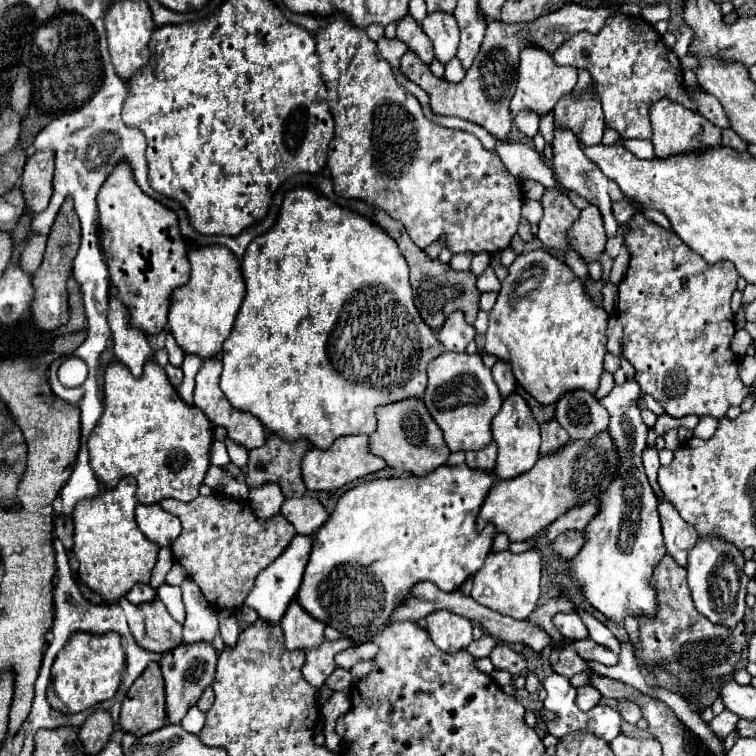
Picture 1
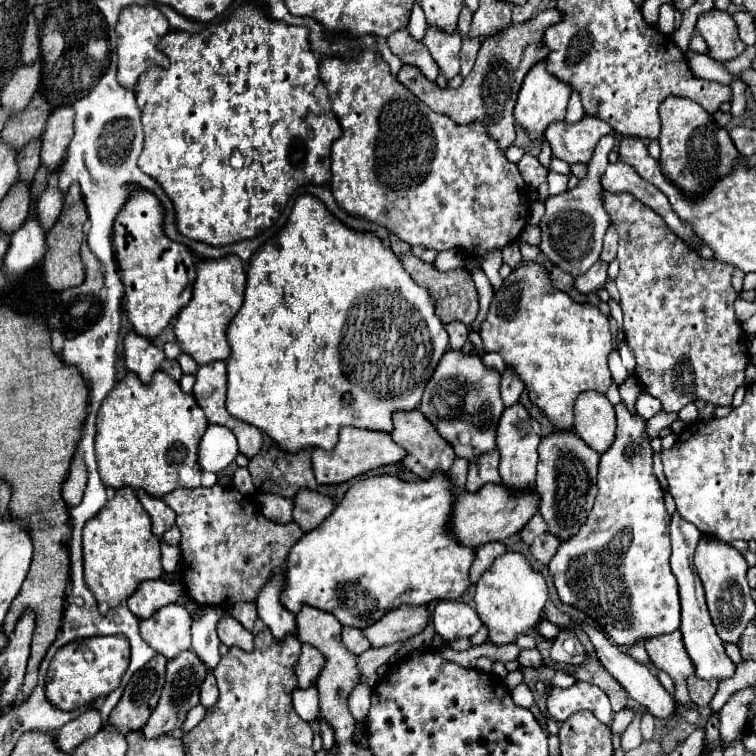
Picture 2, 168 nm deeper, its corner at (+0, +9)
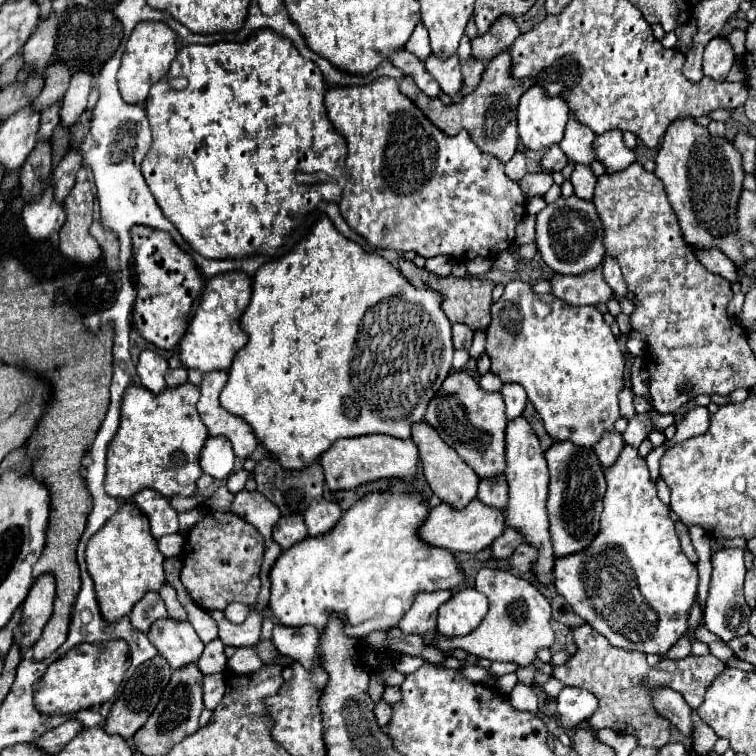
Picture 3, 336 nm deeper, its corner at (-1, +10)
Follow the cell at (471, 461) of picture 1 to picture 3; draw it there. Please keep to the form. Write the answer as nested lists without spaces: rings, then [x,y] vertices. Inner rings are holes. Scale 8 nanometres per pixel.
[[[506,476],[496,478],[480,478],[478,484],[478,500],[482,500],[488,506],[504,508],[508,502],[508,488],[506,488]]]

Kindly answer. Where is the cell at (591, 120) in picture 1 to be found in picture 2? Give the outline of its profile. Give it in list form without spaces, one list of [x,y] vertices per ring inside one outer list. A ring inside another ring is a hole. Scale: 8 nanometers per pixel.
[[[583,117],[579,123],[553,123],[549,125],[545,139],[551,145],[551,153],[567,163],[589,163],[601,137],[611,135],[613,129],[605,121],[595,117]]]

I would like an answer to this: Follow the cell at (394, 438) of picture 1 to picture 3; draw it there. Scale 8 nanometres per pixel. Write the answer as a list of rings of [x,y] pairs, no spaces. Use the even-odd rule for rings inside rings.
[[[428,422],[412,424],[412,442],[420,450],[420,464],[422,464],[426,482],[438,498],[452,504],[454,508],[464,508],[472,498],[476,498],[476,488],[480,478],[476,476],[476,472],[472,472],[472,468],[468,468],[464,460],[460,460],[456,450],[452,450]]]

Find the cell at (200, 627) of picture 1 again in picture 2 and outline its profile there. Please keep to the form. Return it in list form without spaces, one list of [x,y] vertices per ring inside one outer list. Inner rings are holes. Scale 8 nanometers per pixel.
[[[205,607],[203,609],[203,617],[193,621],[191,625],[191,633],[193,633],[193,651],[197,653],[197,657],[203,661],[203,665],[213,671],[215,665],[221,659],[219,653],[219,637],[217,637],[217,621],[221,617],[221,609],[217,607],[217,611]]]

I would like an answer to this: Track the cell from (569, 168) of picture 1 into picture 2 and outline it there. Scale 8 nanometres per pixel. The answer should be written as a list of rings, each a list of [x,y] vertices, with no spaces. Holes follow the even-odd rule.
[[[609,227],[607,235],[605,235],[605,245],[603,245],[603,251],[601,251],[599,259],[609,265],[615,259],[615,255],[617,255],[617,233],[615,233],[613,227]]]

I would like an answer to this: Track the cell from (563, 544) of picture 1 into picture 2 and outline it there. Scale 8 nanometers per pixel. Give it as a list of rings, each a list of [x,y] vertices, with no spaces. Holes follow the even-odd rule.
[[[543,533],[543,535],[539,535],[539,537],[531,543],[531,553],[533,553],[533,557],[535,557],[537,563],[547,565],[547,563],[551,561],[551,557],[555,555],[557,547],[559,547],[559,539],[553,537],[553,535]]]

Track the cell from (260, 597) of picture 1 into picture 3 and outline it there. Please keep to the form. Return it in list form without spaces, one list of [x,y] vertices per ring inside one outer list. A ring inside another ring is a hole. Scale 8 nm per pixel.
[[[274,624],[272,642],[276,644],[278,652],[284,656],[294,658],[296,662],[312,668],[318,662],[318,630],[312,626],[290,628],[284,624]]]

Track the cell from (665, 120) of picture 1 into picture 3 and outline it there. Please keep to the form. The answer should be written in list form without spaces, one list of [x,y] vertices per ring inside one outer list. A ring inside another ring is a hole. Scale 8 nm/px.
[[[690,116],[678,118],[666,130],[654,162],[656,162],[654,174],[664,184],[664,190],[678,216],[680,228],[688,244],[702,246],[702,248],[720,248],[736,266],[742,266],[746,260],[740,256],[740,240],[736,240],[736,204],[742,190],[744,170],[742,170],[742,154],[732,146],[732,142],[728,142],[724,136],[712,138],[708,128],[702,124],[696,124],[694,118]]]

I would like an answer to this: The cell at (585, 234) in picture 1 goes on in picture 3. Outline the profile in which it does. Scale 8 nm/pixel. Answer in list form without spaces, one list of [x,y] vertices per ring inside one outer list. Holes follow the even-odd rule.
[[[578,196],[558,198],[536,214],[536,244],[542,260],[558,274],[576,276],[594,270],[606,256],[604,224],[590,200]]]

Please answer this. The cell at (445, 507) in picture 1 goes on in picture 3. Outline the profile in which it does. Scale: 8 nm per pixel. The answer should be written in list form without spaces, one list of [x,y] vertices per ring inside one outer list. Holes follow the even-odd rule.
[[[370,492],[344,512],[330,532],[314,538],[308,536],[282,552],[270,570],[272,592],[268,606],[274,612],[276,622],[284,626],[312,624],[322,630],[328,614],[336,612],[344,620],[348,636],[366,638],[370,632],[394,628],[404,612],[408,612],[418,592],[456,590],[466,584],[466,574],[460,570],[456,556],[444,548],[430,546],[420,538],[420,526],[428,518],[428,512],[430,508],[426,506],[426,496],[422,492]]]

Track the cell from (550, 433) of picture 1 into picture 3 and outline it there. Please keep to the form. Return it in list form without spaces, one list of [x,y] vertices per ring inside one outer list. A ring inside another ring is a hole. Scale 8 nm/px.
[[[554,442],[546,452],[550,486],[548,486],[548,522],[550,522],[550,538],[556,556],[568,556],[572,552],[584,550],[592,536],[598,532],[602,498],[606,492],[604,472],[592,448],[582,448],[572,442]]]

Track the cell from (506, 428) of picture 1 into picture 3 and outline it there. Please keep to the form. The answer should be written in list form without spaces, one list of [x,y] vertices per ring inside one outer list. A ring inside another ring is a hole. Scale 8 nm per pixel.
[[[518,416],[506,426],[506,478],[508,478],[508,506],[506,506],[506,522],[512,528],[520,528],[524,532],[524,540],[536,548],[540,548],[540,556],[536,560],[534,574],[544,582],[552,584],[552,544],[548,540],[548,516],[544,508],[544,500],[548,494],[548,468],[540,448],[540,442],[524,416]]]

